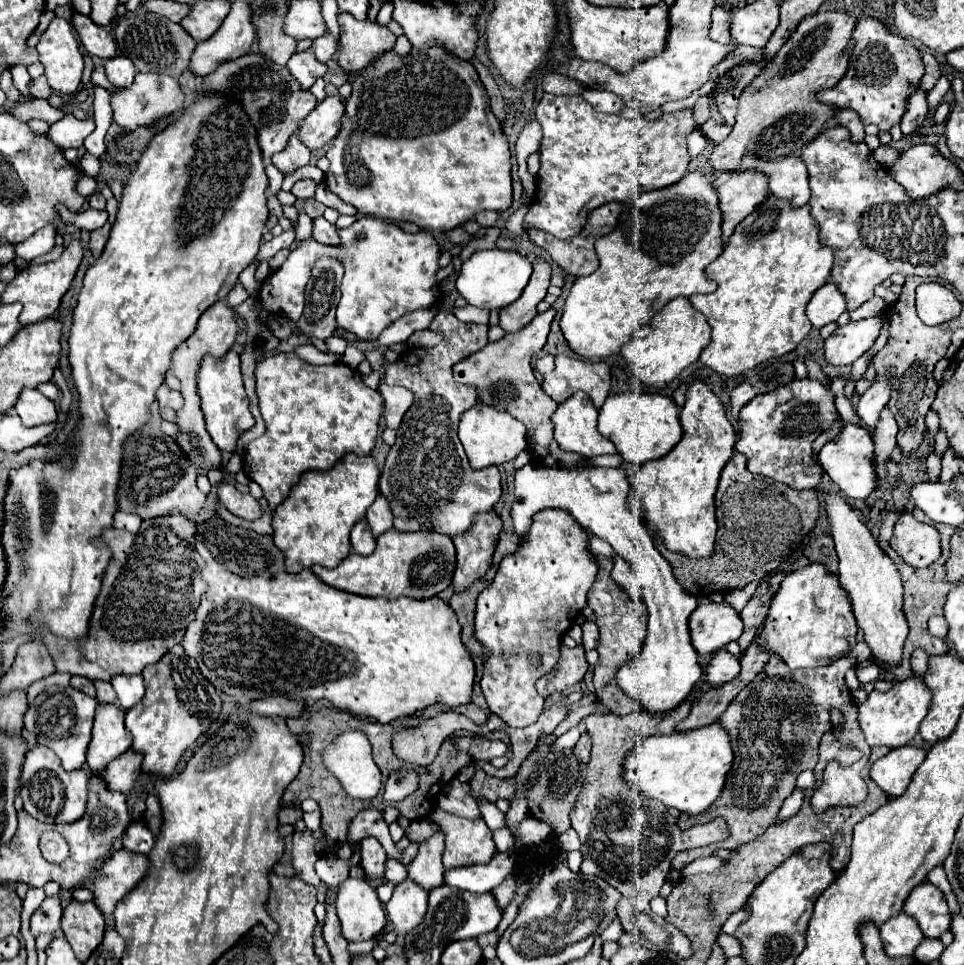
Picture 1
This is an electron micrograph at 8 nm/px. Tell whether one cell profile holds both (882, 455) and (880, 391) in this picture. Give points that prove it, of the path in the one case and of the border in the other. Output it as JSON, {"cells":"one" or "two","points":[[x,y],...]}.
{"cells":"two","points":[[870,431],[874,430],[875,424],[878,422],[882,409],[887,406]]}

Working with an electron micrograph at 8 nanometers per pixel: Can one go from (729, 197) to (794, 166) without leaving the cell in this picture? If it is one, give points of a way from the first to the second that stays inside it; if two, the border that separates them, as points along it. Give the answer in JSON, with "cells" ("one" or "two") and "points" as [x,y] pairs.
{"cells":"two","points":[[740,170],[762,170],[768,176],[769,190],[771,191],[772,195]]}

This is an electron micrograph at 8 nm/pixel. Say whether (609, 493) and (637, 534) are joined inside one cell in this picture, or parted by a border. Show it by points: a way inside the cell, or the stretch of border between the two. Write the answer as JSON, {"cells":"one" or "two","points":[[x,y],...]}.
{"cells":"one","points":[[622,515]]}

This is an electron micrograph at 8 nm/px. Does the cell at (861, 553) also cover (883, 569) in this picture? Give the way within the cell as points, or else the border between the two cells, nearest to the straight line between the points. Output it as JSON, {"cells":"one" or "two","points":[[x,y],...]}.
{"cells":"one","points":[[869,564]]}

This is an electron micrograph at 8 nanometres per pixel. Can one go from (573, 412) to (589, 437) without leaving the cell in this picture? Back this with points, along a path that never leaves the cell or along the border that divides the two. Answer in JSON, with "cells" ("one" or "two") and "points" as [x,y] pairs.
{"cells":"one","points":[[580,426]]}

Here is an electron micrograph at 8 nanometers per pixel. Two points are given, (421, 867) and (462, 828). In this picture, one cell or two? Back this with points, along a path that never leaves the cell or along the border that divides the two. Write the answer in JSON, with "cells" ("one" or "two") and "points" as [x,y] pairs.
{"cells":"two","points":[[430,817],[435,822],[437,822],[437,824],[440,826],[440,829],[442,829],[445,835],[445,851],[443,854],[443,866],[445,870]]}

